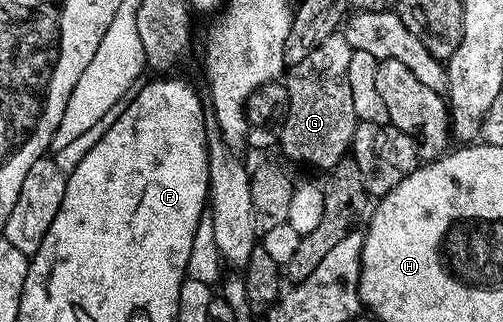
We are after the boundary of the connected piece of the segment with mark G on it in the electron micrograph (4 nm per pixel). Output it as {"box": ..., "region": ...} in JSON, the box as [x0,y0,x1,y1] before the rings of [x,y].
{"box":[278,32,358,171],"region":[[[335,32],[318,43],[306,59],[287,70],[288,111],[278,129],[278,149],[290,160],[331,171],[349,154],[358,124],[347,79],[351,55],[348,40]]]}

